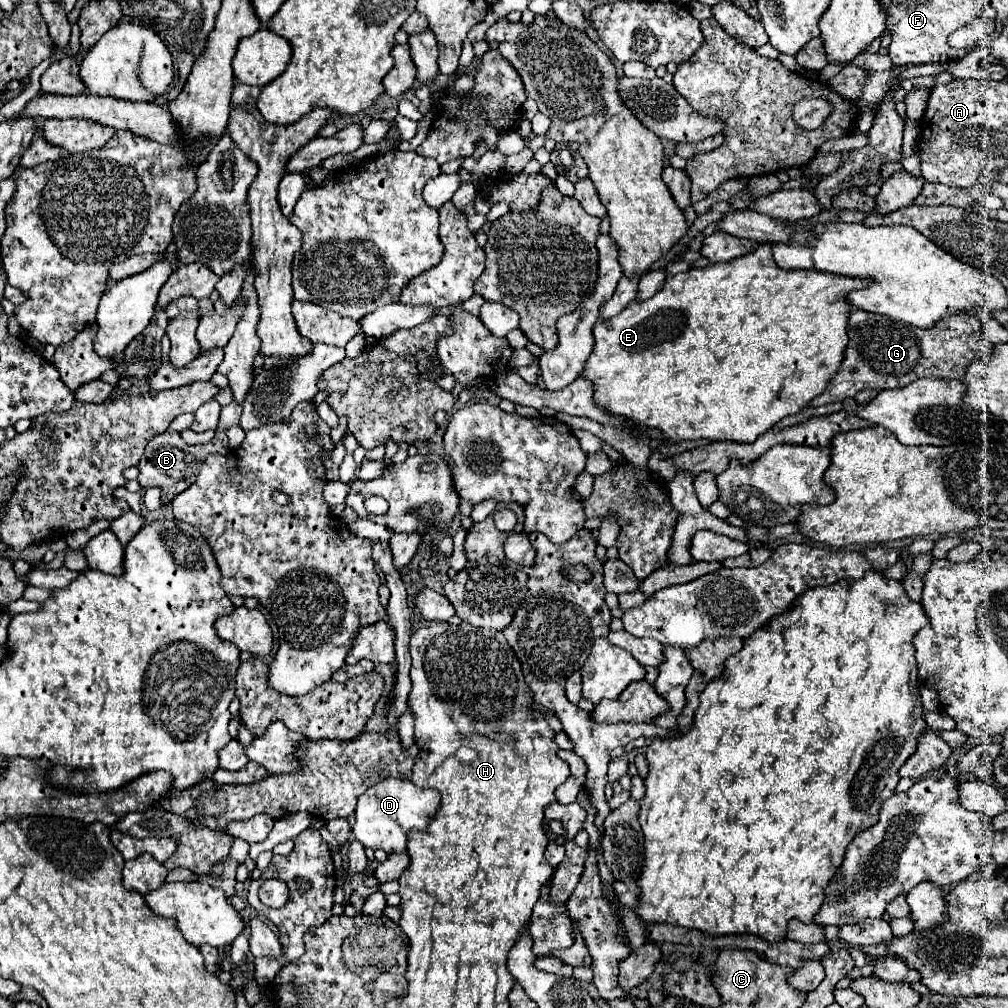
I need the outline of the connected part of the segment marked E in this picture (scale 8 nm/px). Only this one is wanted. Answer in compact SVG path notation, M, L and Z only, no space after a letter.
M759 244L753 252L729 260L729 262L717 262L709 264L705 268L691 268L685 274L667 276L665 286L649 300L637 304L631 302L617 318L611 318L609 322L597 322L593 328L595 336L595 348L589 356L589 362L585 366L583 376L589 378L595 386L595 402L603 406L611 414L621 414L629 418L631 422L659 428L665 432L665 436L671 442L677 440L695 440L695 438L709 438L709 440L735 440L735 442L755 442L761 434L771 430L779 420L797 414L801 408L805 408L815 396L819 396L827 386L829 380L839 372L837 368L843 362L845 348L849 344L847 336L847 322L851 314L851 304L847 300L847 294L853 290L861 290L869 286L869 278L847 278L839 274L819 272L819 270L783 270L775 266L771 244Z

